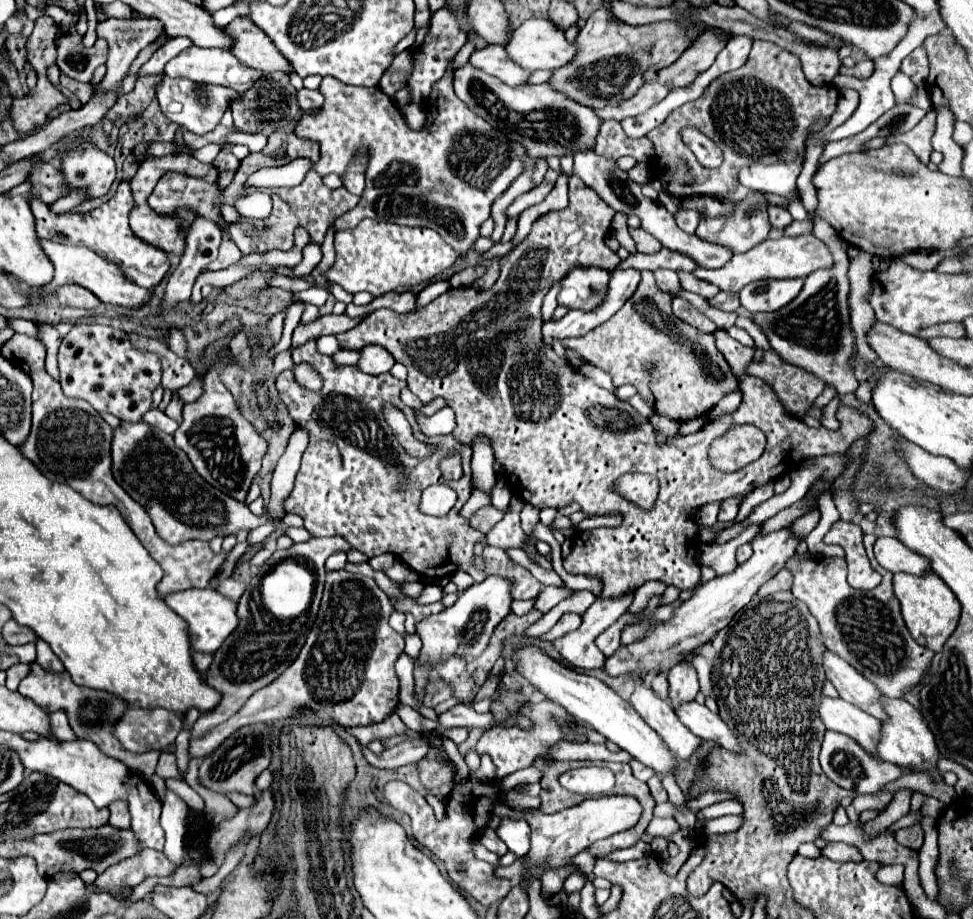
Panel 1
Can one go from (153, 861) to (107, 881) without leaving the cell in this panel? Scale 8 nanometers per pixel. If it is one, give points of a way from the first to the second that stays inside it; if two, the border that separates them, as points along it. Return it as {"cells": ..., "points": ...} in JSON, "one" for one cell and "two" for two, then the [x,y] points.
{"cells":"one","points":[[116,877]]}

